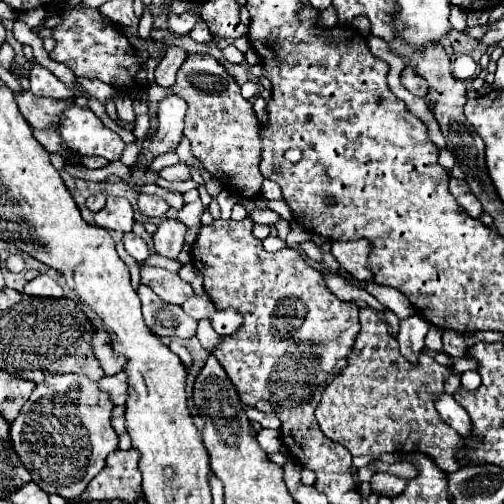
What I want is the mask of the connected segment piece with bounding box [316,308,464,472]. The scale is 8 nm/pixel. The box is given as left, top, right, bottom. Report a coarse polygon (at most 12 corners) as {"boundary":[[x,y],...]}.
{"boundary":[[372,308],[316,408],[352,456],[424,452],[446,472],[452,366],[408,362]]}

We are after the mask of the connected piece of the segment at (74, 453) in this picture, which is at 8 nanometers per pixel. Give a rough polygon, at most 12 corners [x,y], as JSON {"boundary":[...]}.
{"boundary":[[84,374],[36,384],[10,426],[32,482],[80,498],[118,448]]}

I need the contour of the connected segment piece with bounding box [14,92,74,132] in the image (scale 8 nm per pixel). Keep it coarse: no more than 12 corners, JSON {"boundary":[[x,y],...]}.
{"boundary":[[14,94],[20,112],[36,130],[60,128],[74,100]]}

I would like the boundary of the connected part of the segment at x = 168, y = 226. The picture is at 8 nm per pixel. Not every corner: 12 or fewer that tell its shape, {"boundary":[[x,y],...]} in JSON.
{"boundary":[[164,218],[152,234],[158,254],[176,258],[186,236],[184,222]]}

